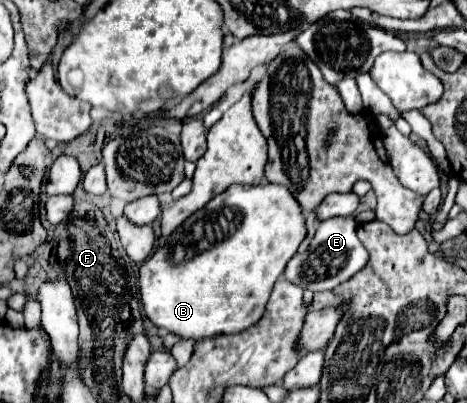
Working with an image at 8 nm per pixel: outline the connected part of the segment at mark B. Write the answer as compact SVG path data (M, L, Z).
M257 184L257 186L229 186L225 192L221 192L219 196L215 196L207 206L203 206L201 210L197 210L193 216L189 216L169 238L169 252L163 254L163 248L159 248L149 260L143 262L141 270L139 270L139 282L141 282L141 304L143 304L143 312L147 318L151 318L151 322L159 328L167 328L183 338L209 338L215 334L235 334L241 332L245 328L249 328L251 324L255 324L265 310L267 298L273 290L275 280L279 278L279 274L285 270L285 264L295 256L299 244L307 238L307 226L305 226L305 216L301 210L301 204L295 202L293 194L289 194L289 190L285 190L285 186L281 184Z

